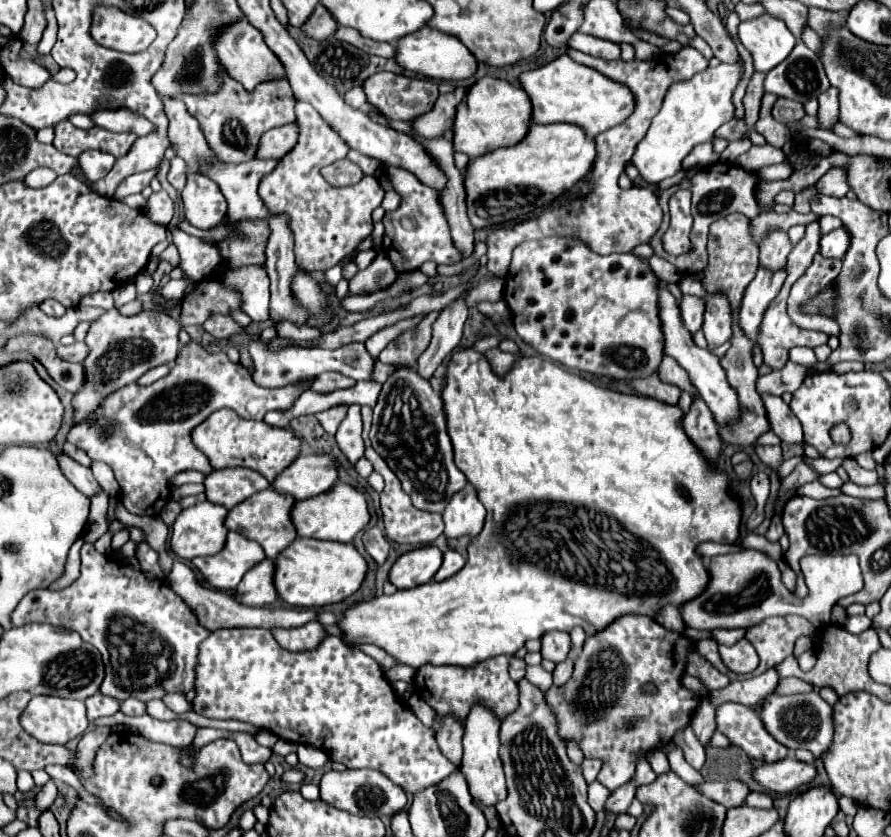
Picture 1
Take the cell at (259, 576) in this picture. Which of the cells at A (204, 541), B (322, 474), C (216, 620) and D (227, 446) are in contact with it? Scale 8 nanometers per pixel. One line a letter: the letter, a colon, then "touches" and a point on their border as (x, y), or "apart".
A: apart
B: apart
C: touches (248, 605)
D: apart

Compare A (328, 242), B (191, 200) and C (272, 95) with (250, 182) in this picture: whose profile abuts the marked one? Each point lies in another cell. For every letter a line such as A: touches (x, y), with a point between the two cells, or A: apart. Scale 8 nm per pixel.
A: touches (260, 184)
B: touches (221, 192)
C: touches (236, 163)

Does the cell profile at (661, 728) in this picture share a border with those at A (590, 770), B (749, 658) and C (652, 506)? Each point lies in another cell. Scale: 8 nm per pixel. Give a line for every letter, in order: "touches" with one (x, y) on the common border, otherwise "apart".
A: touches (600, 766)
B: touches (728, 667)
C: touches (621, 617)

